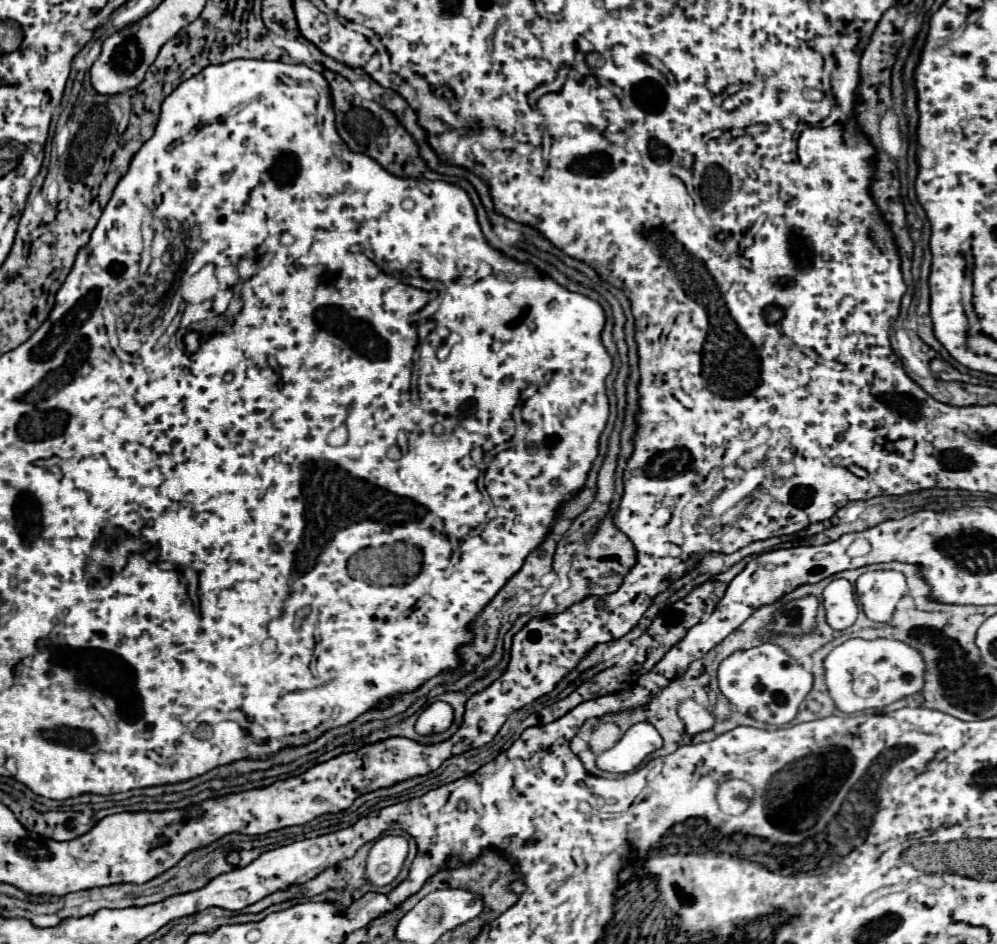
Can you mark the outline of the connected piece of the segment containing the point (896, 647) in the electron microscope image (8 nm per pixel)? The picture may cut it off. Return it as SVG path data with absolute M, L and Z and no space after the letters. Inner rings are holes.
M889 638L847 640L825 658L823 668L825 668L825 684L831 694L831 700L845 714L863 712L867 708L883 708L895 700L911 696L923 688L923 674L925 674L925 664L921 654L911 646ZM863 674L871 674L877 680L877 690L869 698L861 698L853 692L853 682Z

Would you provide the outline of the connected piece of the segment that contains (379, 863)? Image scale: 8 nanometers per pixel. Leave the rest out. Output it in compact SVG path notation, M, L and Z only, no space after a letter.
M381 836L373 842L367 856L367 880L375 886L389 884L401 870L407 856L407 840L403 836Z

